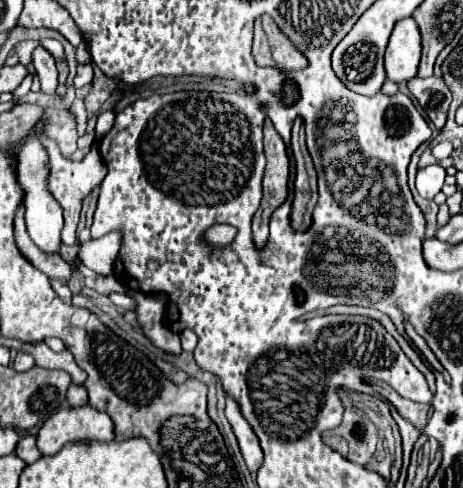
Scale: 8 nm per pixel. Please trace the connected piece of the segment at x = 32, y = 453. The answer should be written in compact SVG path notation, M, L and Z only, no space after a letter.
M31 435L23 437L23 439L17 443L15 455L17 455L19 459L23 459L27 465L29 465L29 463L35 463L35 461L41 457L41 453L39 453L39 449L37 449L37 445L35 445L35 437L31 437Z

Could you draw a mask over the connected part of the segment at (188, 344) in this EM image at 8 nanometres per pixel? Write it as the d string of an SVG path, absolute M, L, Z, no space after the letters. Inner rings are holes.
M185 329L180 333L180 340L183 351L193 352L197 345L198 337L194 331Z

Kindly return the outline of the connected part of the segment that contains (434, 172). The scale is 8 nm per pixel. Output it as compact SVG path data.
M429 165L425 169L419 169L417 171L419 195L425 197L425 199L433 199L441 191L443 179L445 179L445 169L441 165Z

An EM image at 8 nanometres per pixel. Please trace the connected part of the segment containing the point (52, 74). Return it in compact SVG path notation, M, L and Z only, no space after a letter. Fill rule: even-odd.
M37 47L33 51L33 65L41 81L41 91L55 97L57 95L57 69L55 69L53 55L45 47Z

